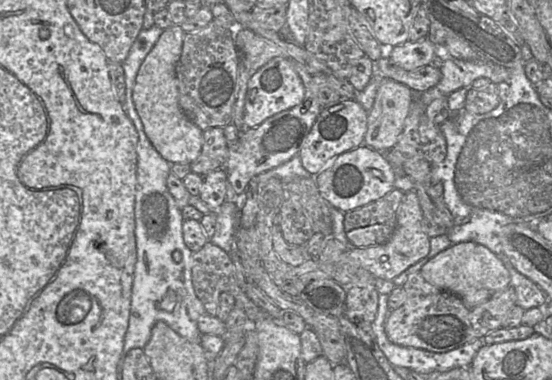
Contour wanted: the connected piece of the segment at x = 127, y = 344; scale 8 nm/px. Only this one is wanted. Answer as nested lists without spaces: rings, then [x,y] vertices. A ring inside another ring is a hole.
[[[155,25],[150,29],[142,29],[127,58],[122,62],[126,83],[124,111],[138,133],[134,215],[136,252],[137,257],[140,257],[136,260],[134,270],[137,275],[133,277],[130,314],[124,337],[124,354],[133,348],[143,350],[151,337],[154,324],[158,321],[164,322],[182,337],[200,344],[203,334],[198,329],[197,321],[208,315],[203,304],[196,296],[192,284],[193,252],[187,247],[183,239],[182,225],[184,218],[181,213],[181,206],[167,188],[171,163],[157,152],[147,138],[132,99],[138,70],[162,32],[163,30]],[[175,251],[181,254],[179,262],[175,262],[172,258],[172,253]]]

